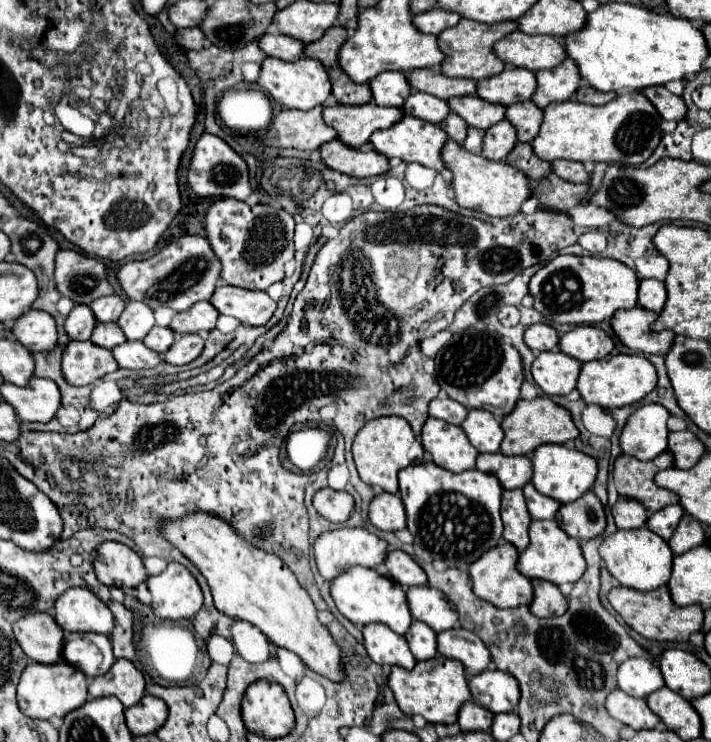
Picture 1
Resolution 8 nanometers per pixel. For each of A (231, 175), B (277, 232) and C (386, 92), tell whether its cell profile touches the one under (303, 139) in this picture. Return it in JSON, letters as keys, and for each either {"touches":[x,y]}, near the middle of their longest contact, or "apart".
{"A":"apart","B":"apart","C":"apart"}

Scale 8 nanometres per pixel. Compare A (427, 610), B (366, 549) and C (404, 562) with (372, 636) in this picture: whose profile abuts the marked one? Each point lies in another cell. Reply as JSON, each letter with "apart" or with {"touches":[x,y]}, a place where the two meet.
{"A":"apart","B":"apart","C":"apart"}

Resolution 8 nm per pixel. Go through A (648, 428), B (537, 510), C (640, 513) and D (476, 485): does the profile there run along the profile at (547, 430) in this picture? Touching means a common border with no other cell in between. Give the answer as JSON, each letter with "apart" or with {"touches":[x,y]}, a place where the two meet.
{"A":"apart","B":"apart","C":"apart","D":"apart"}

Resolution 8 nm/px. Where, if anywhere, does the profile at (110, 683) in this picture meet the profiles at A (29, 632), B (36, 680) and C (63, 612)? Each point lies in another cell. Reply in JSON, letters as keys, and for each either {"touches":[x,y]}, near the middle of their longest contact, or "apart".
{"A":"apart","B":{"touches":[87,689]},"C":"apart"}

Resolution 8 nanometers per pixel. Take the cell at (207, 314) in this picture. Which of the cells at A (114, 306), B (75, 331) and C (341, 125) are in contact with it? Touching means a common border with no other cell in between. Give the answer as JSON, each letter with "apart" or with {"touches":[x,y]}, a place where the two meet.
{"A":"apart","B":"apart","C":"apart"}

